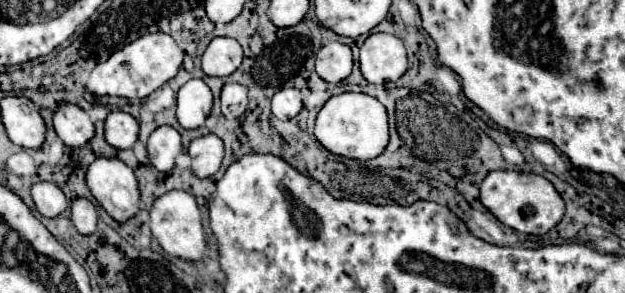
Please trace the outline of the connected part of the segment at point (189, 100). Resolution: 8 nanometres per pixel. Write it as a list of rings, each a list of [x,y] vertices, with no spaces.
[[[202,80],[186,82],[178,92],[176,118],[182,128],[198,130],[206,124],[212,110],[212,92]]]

